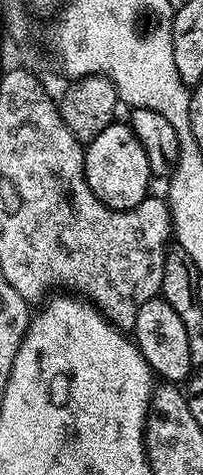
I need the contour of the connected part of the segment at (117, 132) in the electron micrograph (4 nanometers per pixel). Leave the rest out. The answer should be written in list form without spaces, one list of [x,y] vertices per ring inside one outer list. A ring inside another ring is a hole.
[[[115,120],[96,140],[85,143],[86,159],[84,160],[84,172],[86,173],[86,183],[92,192],[108,208],[113,210],[135,210],[146,197],[151,193],[150,182],[152,175],[148,168],[148,156],[144,156],[144,147],[140,145],[140,140],[136,140],[136,132],[125,121]]]

